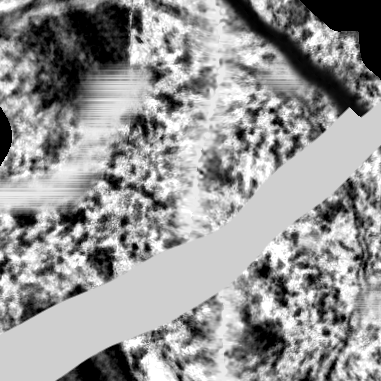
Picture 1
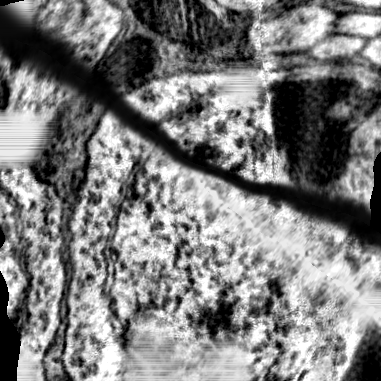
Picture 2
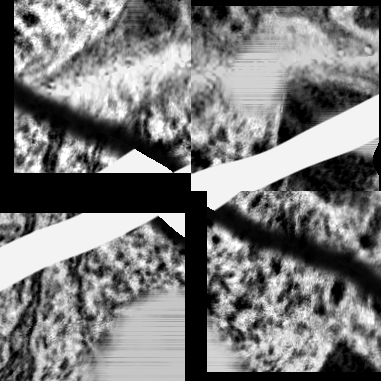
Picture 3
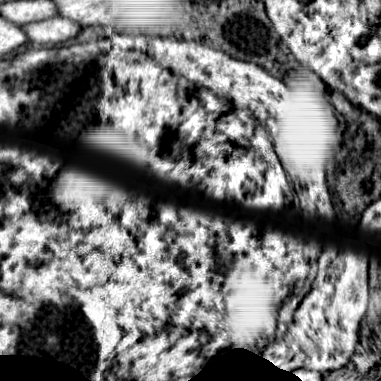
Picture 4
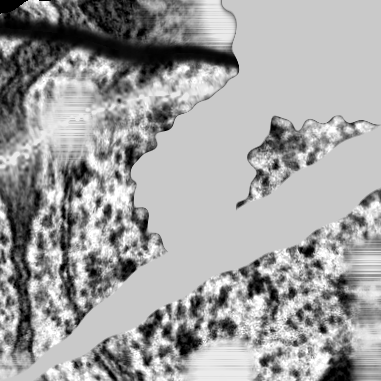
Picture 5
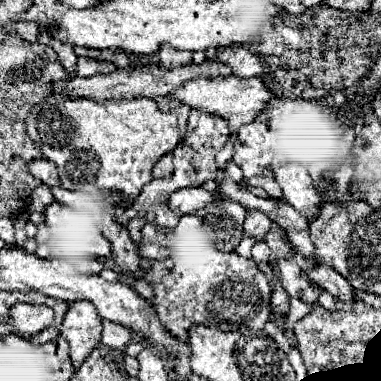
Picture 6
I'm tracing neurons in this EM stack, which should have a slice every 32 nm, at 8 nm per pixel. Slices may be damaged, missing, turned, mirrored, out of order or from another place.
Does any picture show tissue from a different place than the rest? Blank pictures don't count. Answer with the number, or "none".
6

